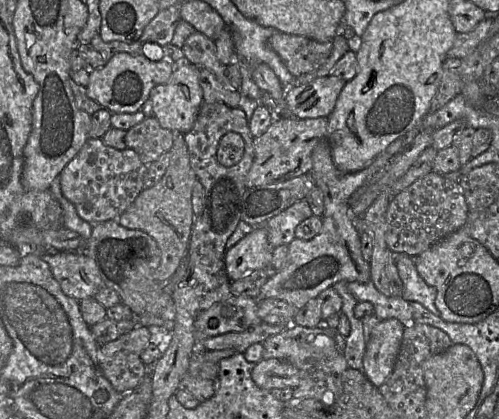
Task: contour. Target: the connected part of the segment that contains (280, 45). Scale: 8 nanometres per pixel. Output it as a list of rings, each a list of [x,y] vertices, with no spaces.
[[[276,31],[268,43],[294,77],[314,72],[332,52],[332,41],[318,42],[306,36],[281,31]]]

